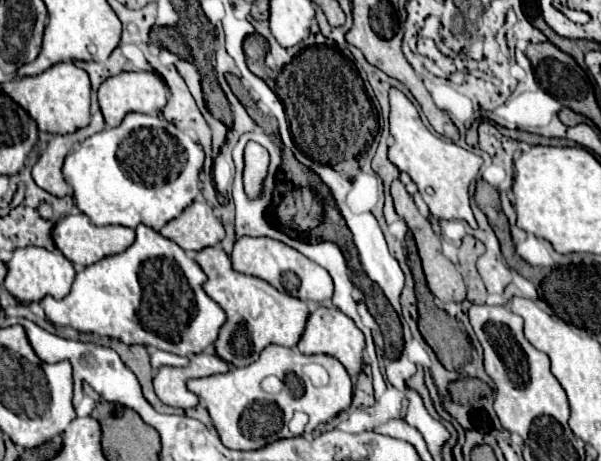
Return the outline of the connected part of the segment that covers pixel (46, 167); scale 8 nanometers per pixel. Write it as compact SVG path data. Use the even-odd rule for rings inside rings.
M96 111L92 115L92 121L88 127L78 129L76 133L70 133L70 135L54 135L48 141L48 147L44 149L44 153L40 155L40 159L36 161L36 165L32 169L32 177L34 177L36 185L56 197L68 195L70 185L66 183L66 179L62 175L62 161L64 161L66 153L72 149L74 143L78 143L102 129L104 129L104 117L100 111Z

